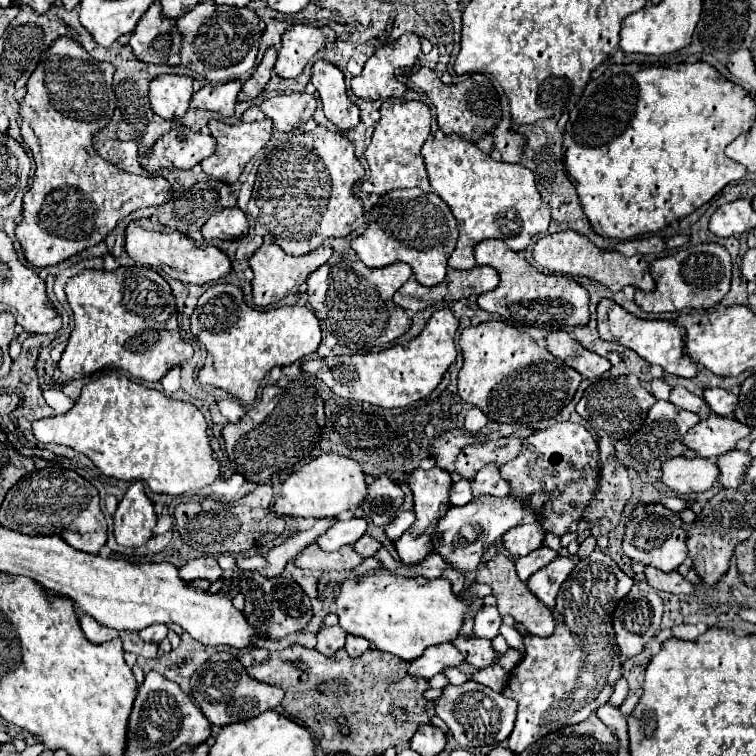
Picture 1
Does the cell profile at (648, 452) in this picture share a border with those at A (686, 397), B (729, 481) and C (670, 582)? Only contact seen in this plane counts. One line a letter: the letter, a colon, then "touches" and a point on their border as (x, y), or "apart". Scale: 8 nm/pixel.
A: touches (684, 410)
B: apart
C: apart

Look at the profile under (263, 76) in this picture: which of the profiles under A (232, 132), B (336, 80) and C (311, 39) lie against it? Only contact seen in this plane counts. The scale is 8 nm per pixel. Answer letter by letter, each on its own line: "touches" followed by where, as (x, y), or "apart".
A: apart
B: apart
C: touches (275, 61)

